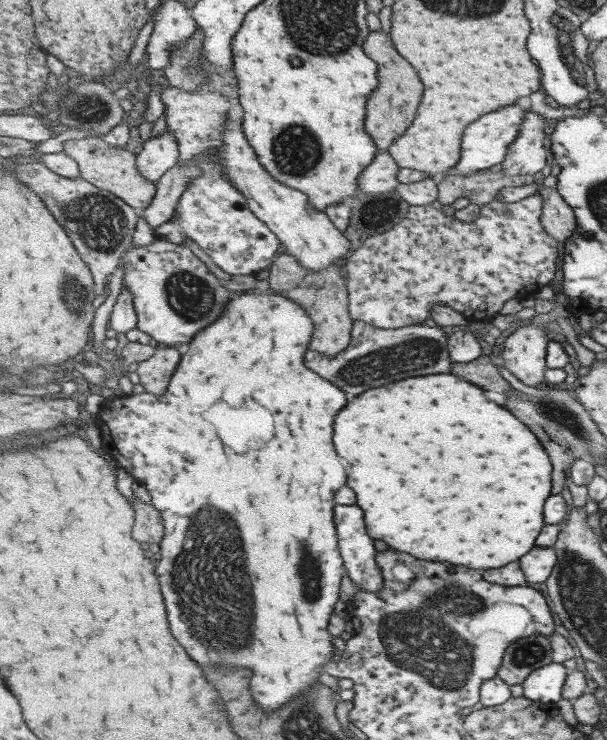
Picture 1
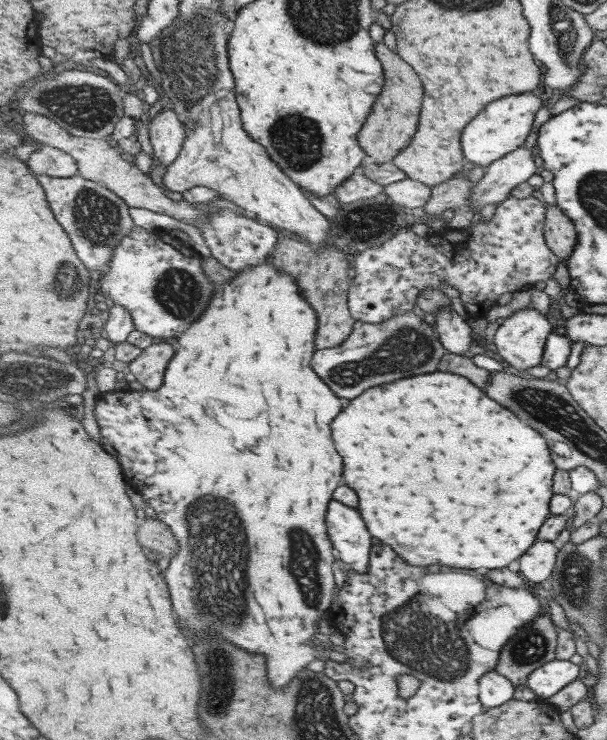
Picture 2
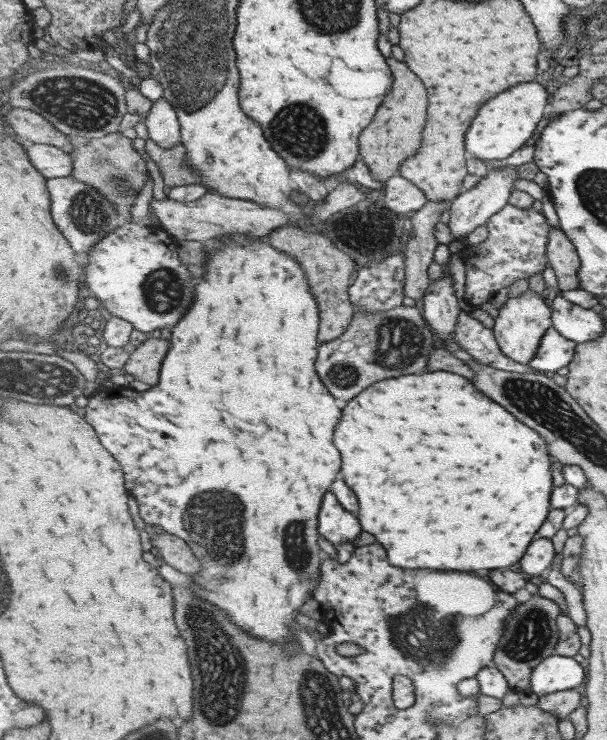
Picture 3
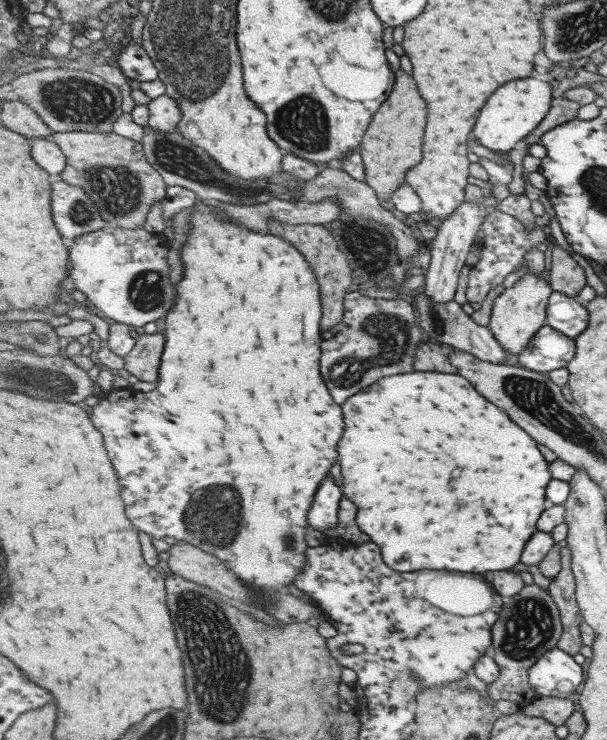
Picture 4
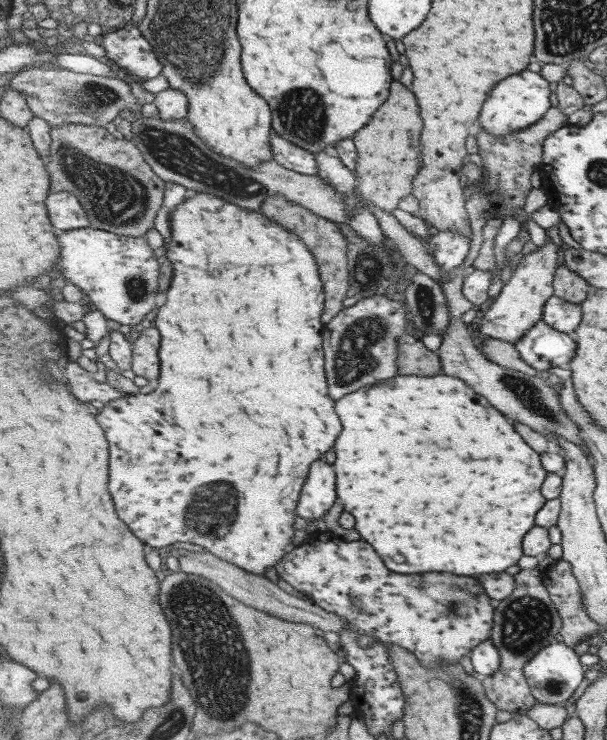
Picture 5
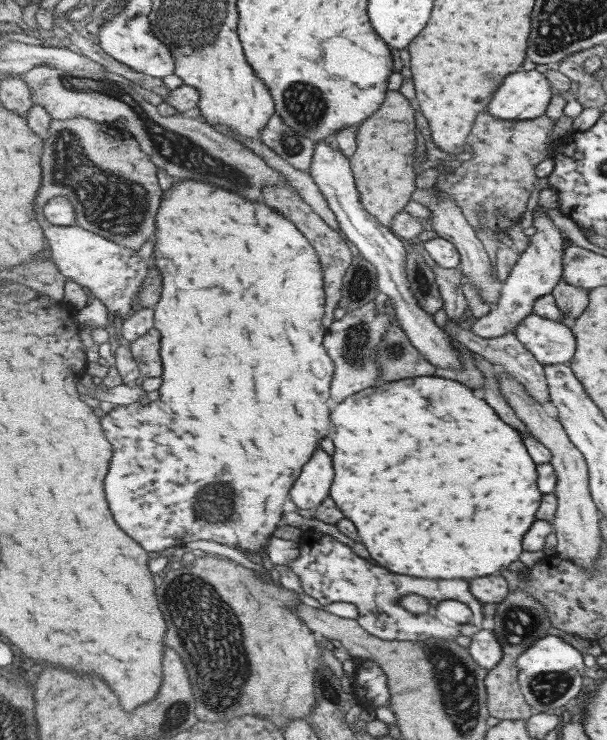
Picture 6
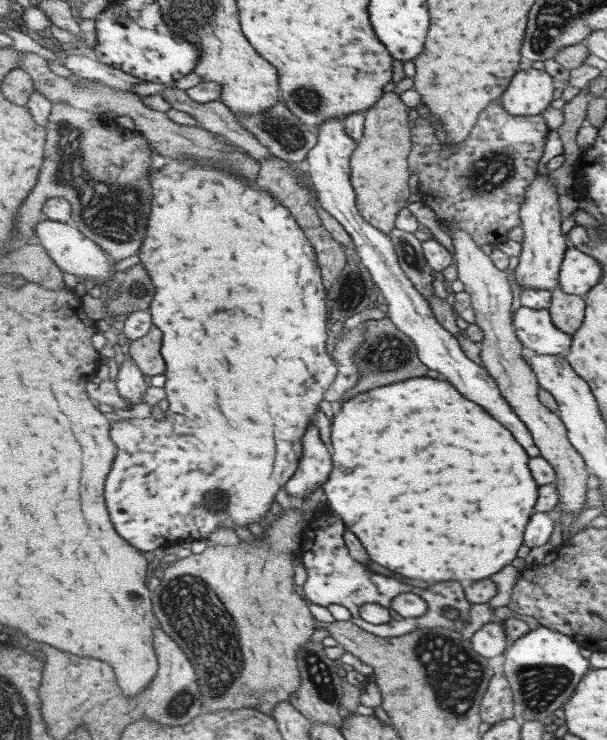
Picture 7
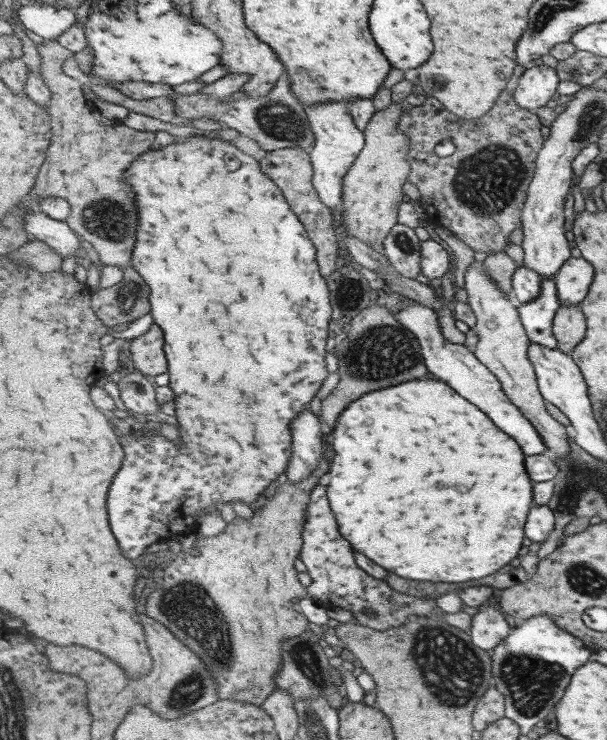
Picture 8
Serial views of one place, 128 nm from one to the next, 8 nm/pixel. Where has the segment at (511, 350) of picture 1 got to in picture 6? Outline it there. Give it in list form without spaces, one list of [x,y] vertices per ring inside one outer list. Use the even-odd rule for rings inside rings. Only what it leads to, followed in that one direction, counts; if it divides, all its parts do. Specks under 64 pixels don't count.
[[[536,208],[533,213],[529,246],[521,253],[509,278],[504,282],[501,299],[489,314],[475,321],[471,332],[482,338],[500,338],[507,334],[516,334],[522,322],[535,314],[536,303],[542,297],[551,294],[563,279],[563,252],[565,251],[563,232],[559,232],[559,227],[555,226],[547,208]]]

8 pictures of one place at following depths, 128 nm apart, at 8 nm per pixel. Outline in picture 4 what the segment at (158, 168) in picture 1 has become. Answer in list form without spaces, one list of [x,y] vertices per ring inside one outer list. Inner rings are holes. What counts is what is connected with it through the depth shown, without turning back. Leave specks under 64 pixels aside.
[[[167,94],[152,99],[148,105],[149,119],[148,125],[157,132],[175,132],[178,124],[183,119],[183,111],[179,102],[170,98]]]

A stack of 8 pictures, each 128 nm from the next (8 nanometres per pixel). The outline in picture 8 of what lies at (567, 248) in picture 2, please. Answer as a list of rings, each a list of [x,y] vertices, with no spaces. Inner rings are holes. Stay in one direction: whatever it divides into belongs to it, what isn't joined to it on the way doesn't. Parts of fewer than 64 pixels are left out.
[[[561,304],[554,319],[554,334],[559,341],[558,349],[572,354],[573,349],[585,339],[587,330],[588,322],[580,305],[563,306]]]

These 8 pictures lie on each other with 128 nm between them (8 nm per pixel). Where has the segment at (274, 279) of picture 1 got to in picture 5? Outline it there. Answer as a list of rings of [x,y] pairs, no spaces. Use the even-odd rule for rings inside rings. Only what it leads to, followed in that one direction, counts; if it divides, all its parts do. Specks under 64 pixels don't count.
[[[283,194],[268,197],[263,202],[261,211],[265,216],[269,216],[273,222],[279,222],[281,226],[285,226],[285,228],[297,234],[315,255],[320,267],[321,278],[325,282],[325,292],[327,294],[325,324],[329,324],[333,321],[333,318],[336,318],[344,310],[343,304],[345,304],[345,299],[348,298],[350,272],[348,239],[345,238],[338,223],[315,214],[305,206],[287,199],[287,196]]]

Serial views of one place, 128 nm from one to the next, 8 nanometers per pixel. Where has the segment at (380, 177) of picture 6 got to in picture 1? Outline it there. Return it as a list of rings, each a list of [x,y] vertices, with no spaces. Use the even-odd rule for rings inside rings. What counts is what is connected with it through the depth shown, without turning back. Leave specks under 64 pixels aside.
[[[383,28],[369,33],[369,38],[365,42],[365,52],[379,64],[379,74],[381,74],[381,86],[373,92],[373,98],[369,100],[367,130],[369,134],[373,130],[379,148],[389,148],[413,124],[417,116],[417,108],[423,98],[423,82],[417,74],[417,68],[399,54],[399,50],[391,40],[391,34],[383,32]]]

